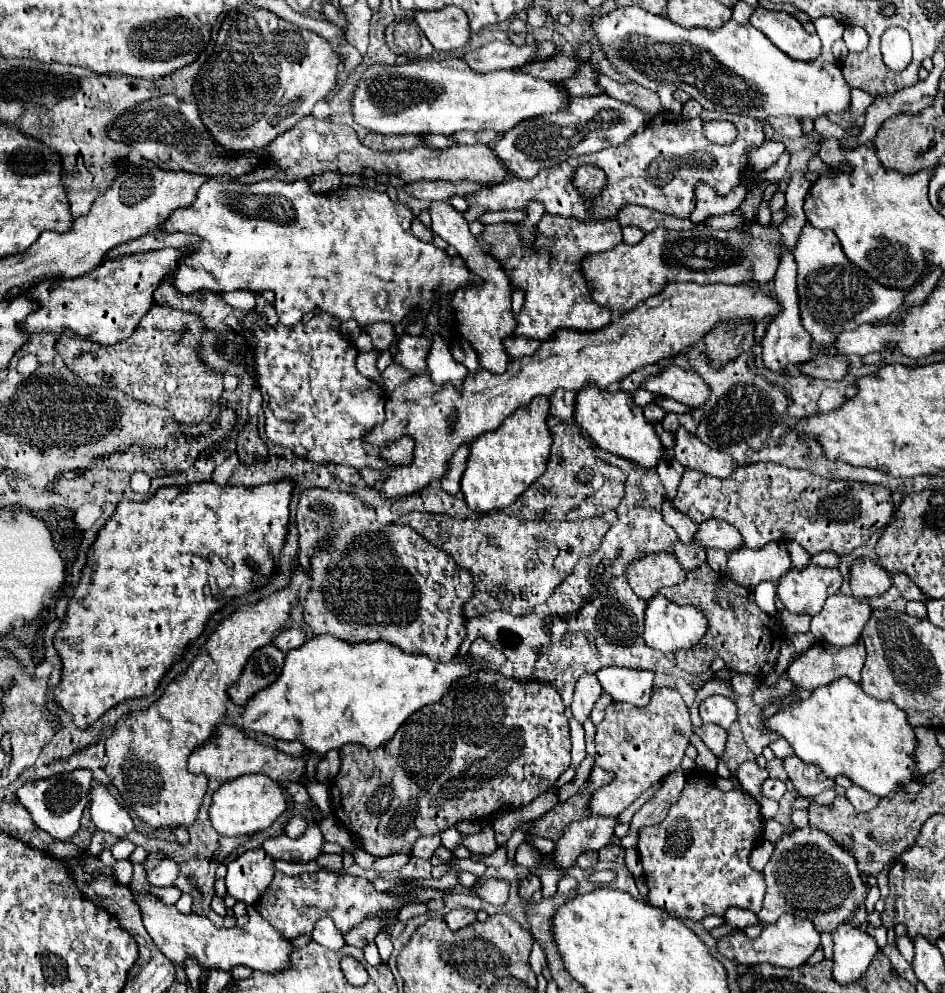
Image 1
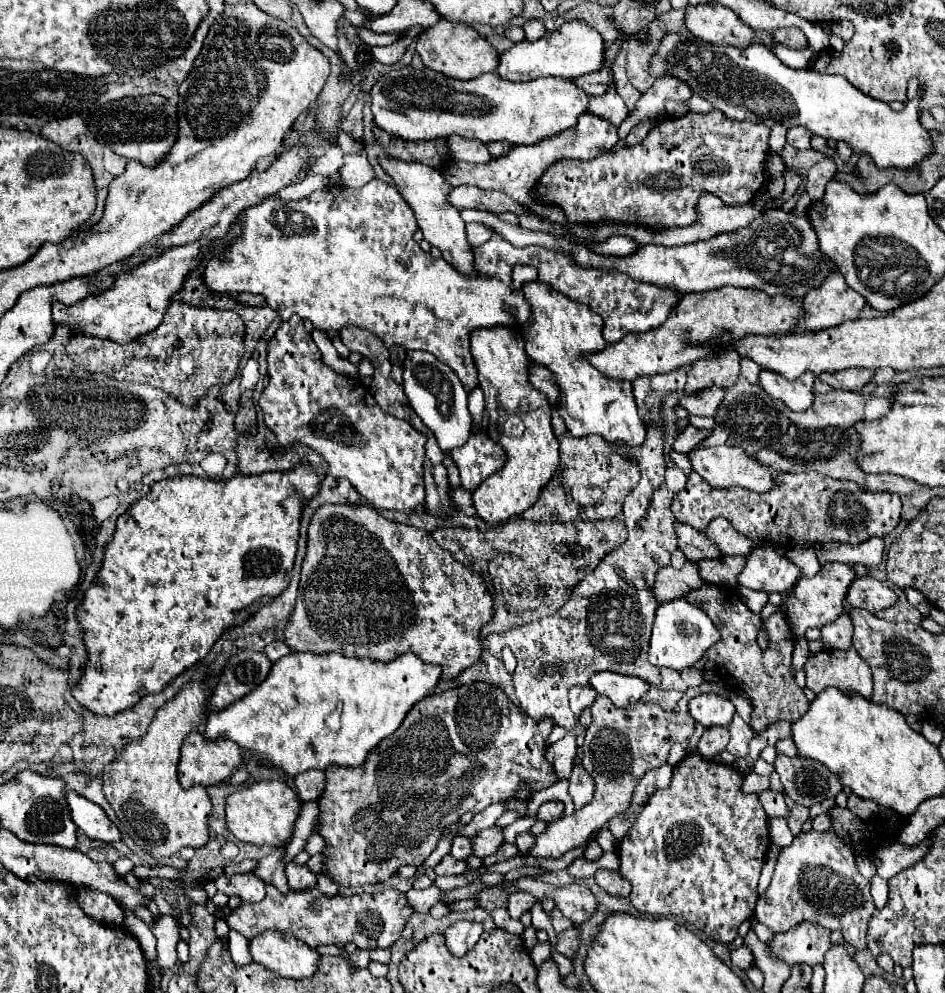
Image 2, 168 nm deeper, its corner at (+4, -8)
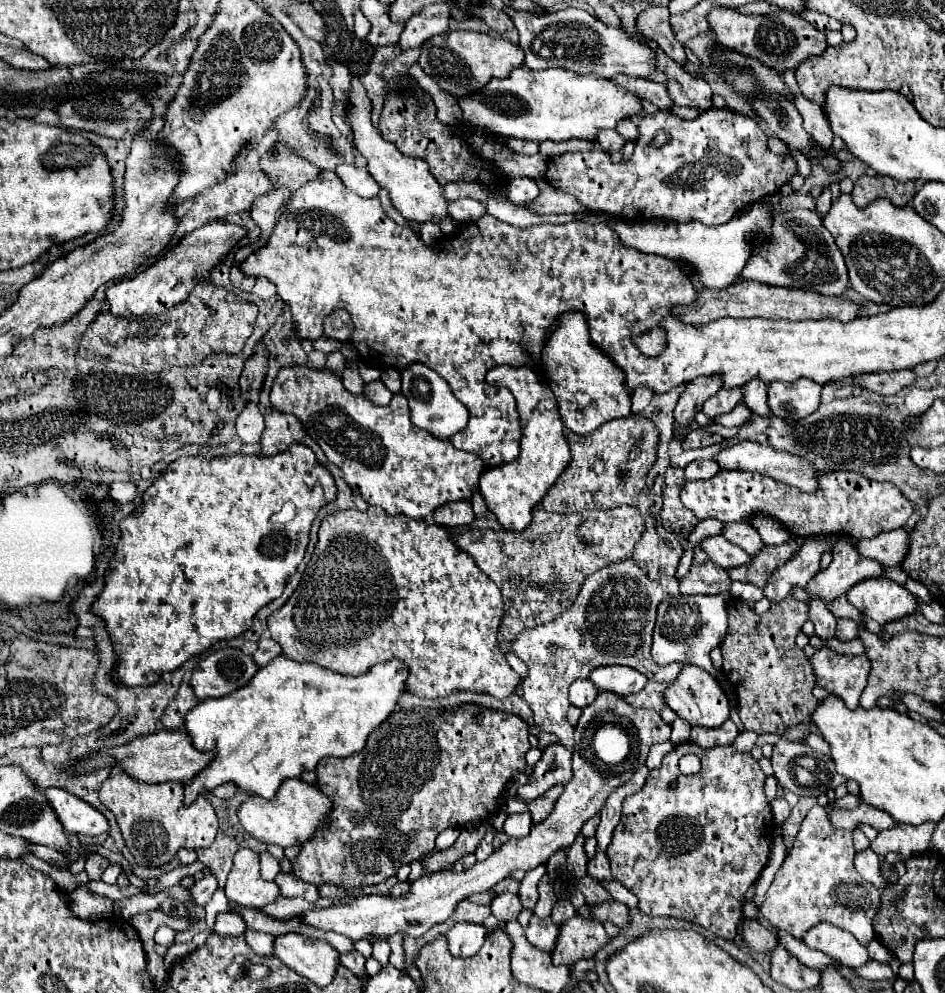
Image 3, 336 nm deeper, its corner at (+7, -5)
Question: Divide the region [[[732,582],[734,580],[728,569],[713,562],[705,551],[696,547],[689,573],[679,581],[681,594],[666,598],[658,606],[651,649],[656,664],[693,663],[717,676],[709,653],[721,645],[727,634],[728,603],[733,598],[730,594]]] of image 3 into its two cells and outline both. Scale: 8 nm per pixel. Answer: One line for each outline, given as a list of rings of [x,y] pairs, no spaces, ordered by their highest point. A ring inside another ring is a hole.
[[[698,546],[693,551],[689,573],[679,581],[679,586],[685,595],[717,595],[730,591],[732,582],[728,569],[713,562]]]
[[[730,591],[717,595],[670,596],[658,606],[656,624],[652,635],[651,654],[656,664],[665,666],[677,662],[693,663],[711,675],[717,676],[710,658],[710,652],[723,642],[728,630],[728,603],[732,600]]]

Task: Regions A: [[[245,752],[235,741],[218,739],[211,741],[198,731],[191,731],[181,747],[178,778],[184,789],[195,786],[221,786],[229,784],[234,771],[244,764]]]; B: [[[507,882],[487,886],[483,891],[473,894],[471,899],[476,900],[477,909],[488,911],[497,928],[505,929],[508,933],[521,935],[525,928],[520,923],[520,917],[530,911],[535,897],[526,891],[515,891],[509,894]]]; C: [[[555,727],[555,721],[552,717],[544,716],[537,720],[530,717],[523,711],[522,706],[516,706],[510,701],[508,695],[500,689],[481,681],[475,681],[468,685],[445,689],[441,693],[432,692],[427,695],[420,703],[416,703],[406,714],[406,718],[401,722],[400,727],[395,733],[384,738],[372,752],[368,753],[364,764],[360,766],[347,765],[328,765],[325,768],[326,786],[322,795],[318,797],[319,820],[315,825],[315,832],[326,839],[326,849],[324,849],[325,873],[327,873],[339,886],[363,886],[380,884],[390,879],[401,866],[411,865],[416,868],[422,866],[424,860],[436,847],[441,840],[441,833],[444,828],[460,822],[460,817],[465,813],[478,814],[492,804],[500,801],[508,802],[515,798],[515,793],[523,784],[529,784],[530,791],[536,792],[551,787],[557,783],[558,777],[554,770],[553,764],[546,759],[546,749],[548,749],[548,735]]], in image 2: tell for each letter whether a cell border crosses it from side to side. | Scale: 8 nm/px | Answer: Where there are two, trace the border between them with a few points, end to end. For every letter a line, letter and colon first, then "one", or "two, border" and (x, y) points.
A: one
B: two, border (510, 894), (507, 898), (507, 912), (518, 920)
C: one

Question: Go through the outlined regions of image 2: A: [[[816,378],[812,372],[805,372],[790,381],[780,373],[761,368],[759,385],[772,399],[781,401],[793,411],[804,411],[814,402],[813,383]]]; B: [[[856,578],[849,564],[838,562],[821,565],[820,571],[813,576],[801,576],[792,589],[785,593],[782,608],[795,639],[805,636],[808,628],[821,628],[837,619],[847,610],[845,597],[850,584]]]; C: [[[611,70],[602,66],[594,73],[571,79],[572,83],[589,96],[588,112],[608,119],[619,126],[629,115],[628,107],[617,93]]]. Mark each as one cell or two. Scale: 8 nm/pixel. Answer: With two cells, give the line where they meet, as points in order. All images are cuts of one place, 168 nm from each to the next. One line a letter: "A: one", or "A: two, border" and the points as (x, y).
A: one
B: one
C: two, border (612, 83), (601, 94), (589, 96)

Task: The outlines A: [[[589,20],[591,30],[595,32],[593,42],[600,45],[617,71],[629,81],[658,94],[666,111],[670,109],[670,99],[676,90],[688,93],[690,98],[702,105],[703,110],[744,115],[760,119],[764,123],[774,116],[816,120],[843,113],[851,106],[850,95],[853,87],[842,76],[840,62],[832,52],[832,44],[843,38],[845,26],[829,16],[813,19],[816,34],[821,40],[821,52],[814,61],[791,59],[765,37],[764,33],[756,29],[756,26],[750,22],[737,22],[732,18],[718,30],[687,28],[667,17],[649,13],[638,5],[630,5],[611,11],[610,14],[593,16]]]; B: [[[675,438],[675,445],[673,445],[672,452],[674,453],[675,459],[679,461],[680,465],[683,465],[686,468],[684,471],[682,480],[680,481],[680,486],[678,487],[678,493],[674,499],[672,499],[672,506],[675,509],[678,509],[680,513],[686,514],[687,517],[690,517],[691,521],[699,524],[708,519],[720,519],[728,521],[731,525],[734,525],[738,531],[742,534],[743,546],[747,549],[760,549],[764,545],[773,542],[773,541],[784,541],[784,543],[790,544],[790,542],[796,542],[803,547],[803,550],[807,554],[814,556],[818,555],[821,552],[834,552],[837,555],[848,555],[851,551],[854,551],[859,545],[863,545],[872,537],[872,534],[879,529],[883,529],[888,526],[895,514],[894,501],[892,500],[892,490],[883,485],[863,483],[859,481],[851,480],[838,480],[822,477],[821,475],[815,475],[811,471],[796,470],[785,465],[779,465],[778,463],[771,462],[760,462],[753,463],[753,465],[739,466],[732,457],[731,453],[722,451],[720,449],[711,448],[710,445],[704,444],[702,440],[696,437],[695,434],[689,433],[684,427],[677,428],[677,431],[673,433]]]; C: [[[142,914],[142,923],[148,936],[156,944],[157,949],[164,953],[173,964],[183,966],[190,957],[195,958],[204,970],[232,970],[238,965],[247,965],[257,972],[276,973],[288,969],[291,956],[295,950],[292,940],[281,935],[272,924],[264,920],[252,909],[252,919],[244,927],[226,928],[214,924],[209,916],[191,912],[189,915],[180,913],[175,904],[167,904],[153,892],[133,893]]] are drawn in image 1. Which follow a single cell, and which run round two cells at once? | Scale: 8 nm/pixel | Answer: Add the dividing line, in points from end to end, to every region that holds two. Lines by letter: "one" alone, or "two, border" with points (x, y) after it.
A: one
B: two, border (739, 466), (725, 478), (709, 476), (694, 468), (686, 469)
C: one

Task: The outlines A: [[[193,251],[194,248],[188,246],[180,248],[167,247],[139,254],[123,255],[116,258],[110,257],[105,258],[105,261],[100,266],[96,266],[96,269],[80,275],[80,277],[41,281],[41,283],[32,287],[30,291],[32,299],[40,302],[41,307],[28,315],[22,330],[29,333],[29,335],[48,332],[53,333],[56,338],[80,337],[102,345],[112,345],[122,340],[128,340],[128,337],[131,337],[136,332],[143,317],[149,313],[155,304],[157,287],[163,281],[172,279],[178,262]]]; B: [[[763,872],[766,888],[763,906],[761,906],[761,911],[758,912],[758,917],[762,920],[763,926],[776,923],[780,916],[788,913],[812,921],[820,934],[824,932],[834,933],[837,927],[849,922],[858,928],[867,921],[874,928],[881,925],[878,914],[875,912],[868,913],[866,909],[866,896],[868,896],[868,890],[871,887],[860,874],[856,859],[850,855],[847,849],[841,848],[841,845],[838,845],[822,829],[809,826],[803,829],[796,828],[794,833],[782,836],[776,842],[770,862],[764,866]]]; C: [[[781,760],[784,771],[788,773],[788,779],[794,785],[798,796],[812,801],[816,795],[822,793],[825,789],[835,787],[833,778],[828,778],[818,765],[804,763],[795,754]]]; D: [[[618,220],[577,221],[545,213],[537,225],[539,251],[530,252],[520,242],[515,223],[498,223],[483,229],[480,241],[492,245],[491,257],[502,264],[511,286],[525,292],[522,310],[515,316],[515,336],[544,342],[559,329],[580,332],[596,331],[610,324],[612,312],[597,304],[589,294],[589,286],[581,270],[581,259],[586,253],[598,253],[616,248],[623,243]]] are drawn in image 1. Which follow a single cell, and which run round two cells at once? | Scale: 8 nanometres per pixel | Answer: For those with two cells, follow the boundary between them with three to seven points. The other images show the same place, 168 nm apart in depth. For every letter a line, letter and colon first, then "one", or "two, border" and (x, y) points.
A: one
B: one
C: one
D: one

